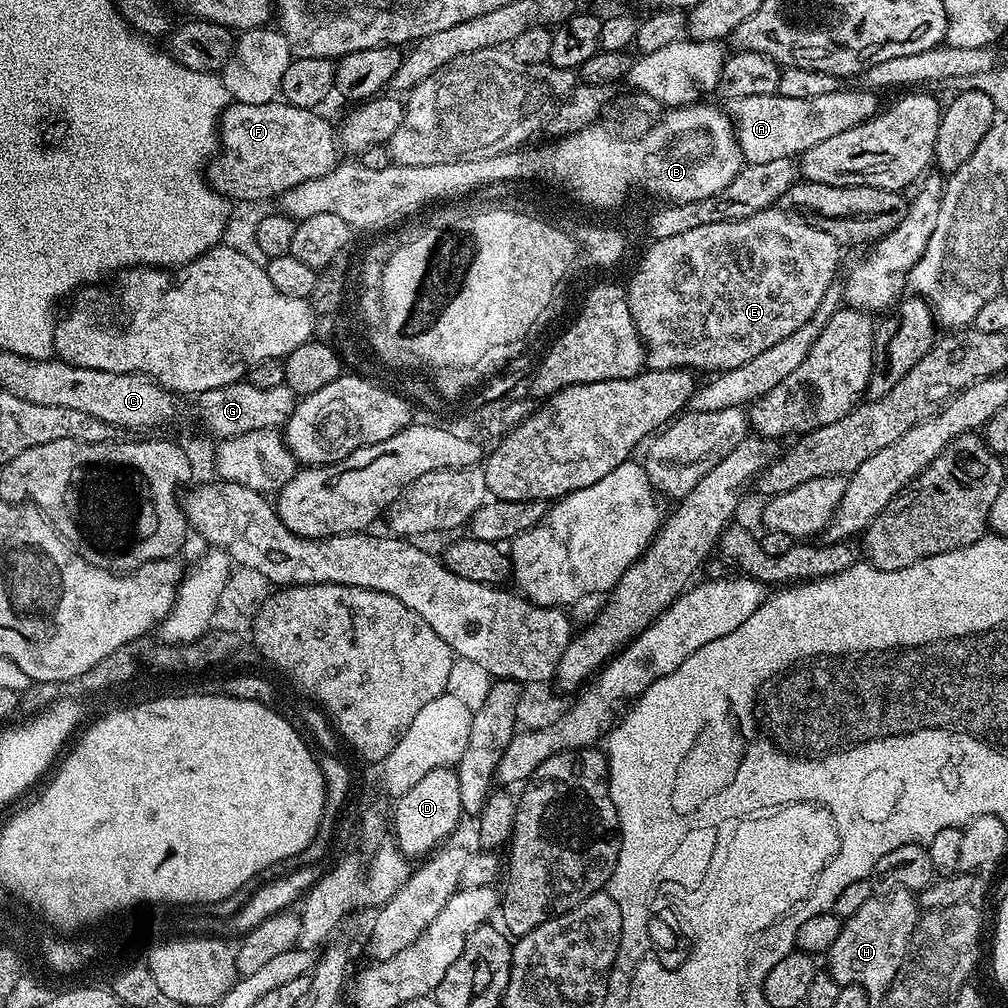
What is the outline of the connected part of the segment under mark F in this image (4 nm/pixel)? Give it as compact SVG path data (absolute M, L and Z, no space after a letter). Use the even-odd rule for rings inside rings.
M279 99L271 100L262 106L229 103L220 113L218 151L206 169L212 189L232 202L272 199L275 201L283 196L286 190L333 172L341 159L342 152L338 147L337 133L336 136L332 133L331 122L323 120L320 114L319 111L311 108L299 108Z

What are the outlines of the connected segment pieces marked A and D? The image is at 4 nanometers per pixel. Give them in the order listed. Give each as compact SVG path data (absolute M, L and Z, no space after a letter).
M838 90L834 94L820 94L818 98L786 98L777 94L731 101L730 116L743 163L765 164L774 162L774 158L791 160L810 150L810 146L818 146L818 142L826 142L826 138L834 138L850 130L850 126L866 122L880 111L882 101L875 91L859 91Z
M451 767L431 770L418 784L407 790L395 801L396 813L390 816L390 828L396 831L394 843L408 858L424 858L439 849L449 839L462 817L458 774Z

